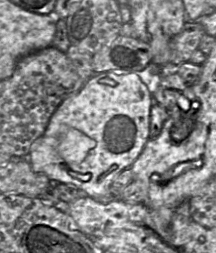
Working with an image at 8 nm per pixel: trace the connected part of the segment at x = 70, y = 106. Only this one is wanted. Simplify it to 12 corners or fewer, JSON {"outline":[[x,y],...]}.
{"outline":[[138,73],[94,74],[28,160],[97,199],[150,139]]}

